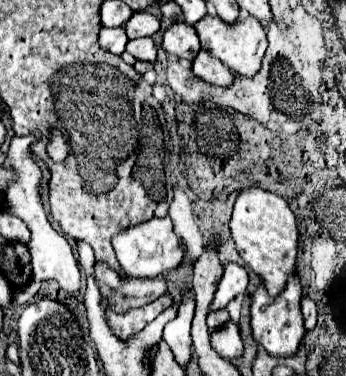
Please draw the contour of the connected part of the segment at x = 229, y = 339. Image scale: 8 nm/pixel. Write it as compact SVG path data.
M227 322L225 326L211 332L211 346L215 352L227 360L233 360L243 354L243 342L241 334L235 322Z

